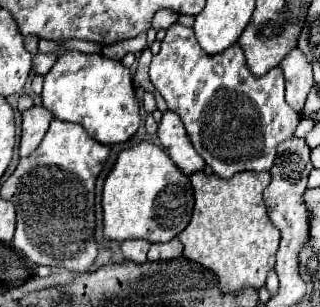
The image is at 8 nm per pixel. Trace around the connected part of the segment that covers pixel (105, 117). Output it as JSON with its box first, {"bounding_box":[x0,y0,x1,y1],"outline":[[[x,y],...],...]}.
{"bounding_box":[43,51,139,145],"outline":[[[65,51],[57,57],[55,65],[45,75],[43,85],[43,107],[53,113],[55,119],[79,123],[87,129],[87,133],[103,143],[115,145],[123,143],[135,135],[139,129],[139,101],[133,93],[131,71],[115,59],[93,53]]]}

